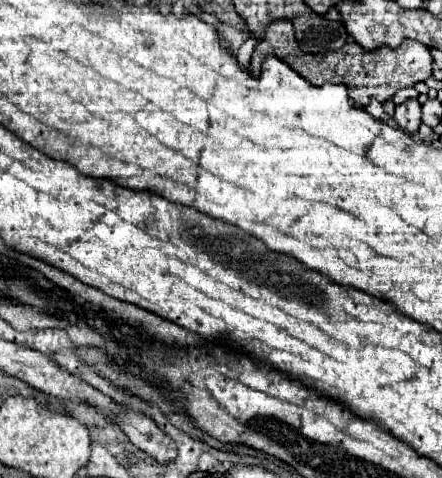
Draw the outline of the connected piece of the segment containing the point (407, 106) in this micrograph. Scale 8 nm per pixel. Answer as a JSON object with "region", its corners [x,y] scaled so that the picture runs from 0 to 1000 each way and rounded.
{"region":[[[925,209],[907,222],[898,222],[894,230],[894,255],[907,272],[916,272],[921,280],[934,280],[948,272],[952,264],[952,222],[943,209]]]}

